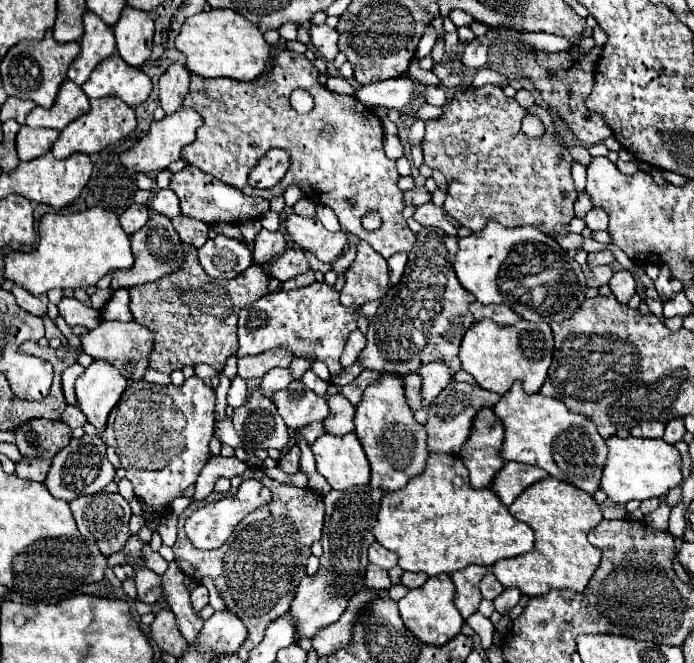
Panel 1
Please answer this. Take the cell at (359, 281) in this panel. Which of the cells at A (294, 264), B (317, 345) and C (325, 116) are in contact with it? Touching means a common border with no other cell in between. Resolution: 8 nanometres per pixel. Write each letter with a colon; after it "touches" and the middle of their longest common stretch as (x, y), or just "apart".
A: apart
B: touches (343, 304)
C: touches (373, 248)

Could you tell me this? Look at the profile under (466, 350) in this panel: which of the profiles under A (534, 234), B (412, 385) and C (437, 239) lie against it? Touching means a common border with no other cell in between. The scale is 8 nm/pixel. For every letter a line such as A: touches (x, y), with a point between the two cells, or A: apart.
A: touches (535, 321)
B: apart
C: touches (460, 344)

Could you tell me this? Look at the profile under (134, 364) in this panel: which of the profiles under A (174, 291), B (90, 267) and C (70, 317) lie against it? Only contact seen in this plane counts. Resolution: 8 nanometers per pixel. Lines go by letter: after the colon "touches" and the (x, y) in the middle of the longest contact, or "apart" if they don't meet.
A: touches (151, 337)
B: apart
C: touches (95, 325)

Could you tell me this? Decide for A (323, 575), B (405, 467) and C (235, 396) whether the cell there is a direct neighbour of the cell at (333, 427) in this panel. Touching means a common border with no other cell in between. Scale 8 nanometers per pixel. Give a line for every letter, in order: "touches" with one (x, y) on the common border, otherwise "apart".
A: apart
B: touches (353, 419)
C: apart

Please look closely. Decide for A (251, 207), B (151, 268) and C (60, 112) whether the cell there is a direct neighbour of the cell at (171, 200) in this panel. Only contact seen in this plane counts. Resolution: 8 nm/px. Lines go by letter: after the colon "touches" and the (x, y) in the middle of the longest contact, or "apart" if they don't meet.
A: touches (178, 199)
B: touches (164, 215)
C: apart

